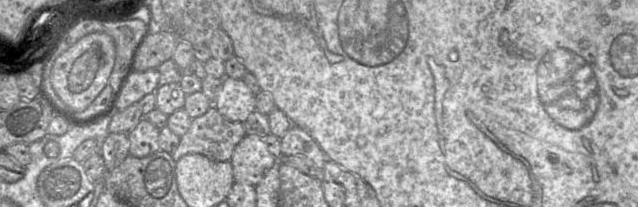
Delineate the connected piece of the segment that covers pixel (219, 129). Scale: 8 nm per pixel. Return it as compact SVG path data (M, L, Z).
M213 105L206 113L193 118L188 131L180 137L178 147L170 153L174 161L186 154L201 154L214 161L230 161L239 142L247 135L244 123L226 119Z

